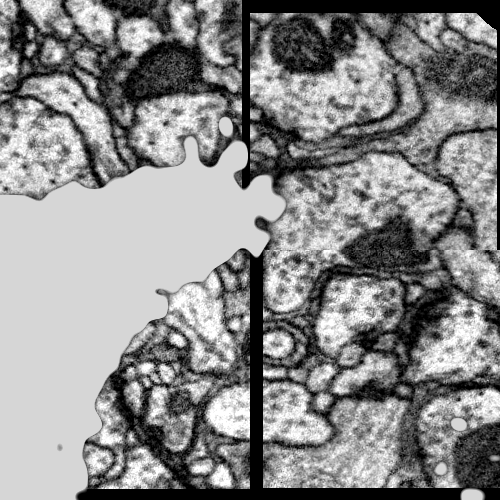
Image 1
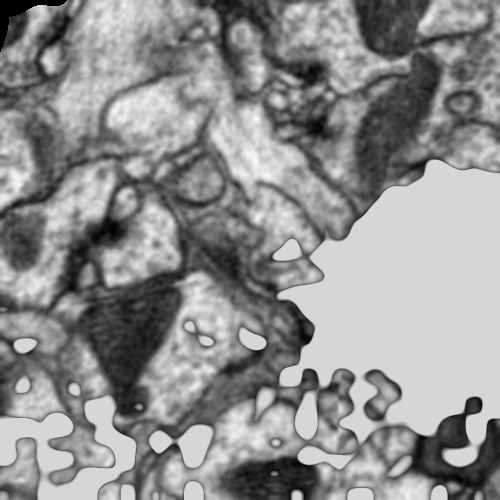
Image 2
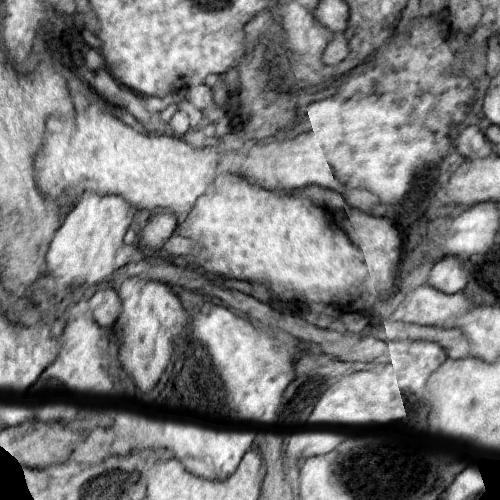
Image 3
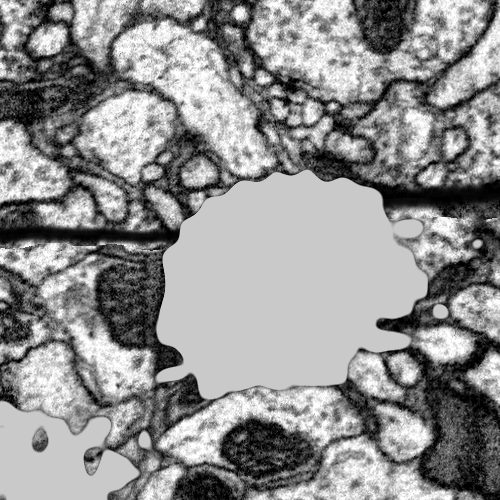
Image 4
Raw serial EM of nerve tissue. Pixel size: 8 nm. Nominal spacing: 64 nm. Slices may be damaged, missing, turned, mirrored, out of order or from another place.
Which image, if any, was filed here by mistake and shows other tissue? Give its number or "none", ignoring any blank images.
none

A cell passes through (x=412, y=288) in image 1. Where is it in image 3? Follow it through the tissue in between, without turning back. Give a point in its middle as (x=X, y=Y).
(x=115, y=361)

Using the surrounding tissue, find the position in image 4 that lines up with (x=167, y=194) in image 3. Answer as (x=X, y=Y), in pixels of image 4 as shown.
(x=223, y=148)

